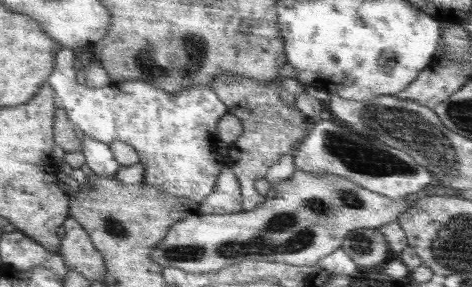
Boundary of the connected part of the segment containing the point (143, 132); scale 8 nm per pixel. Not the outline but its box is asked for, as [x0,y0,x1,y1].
[48,48,229,203]

